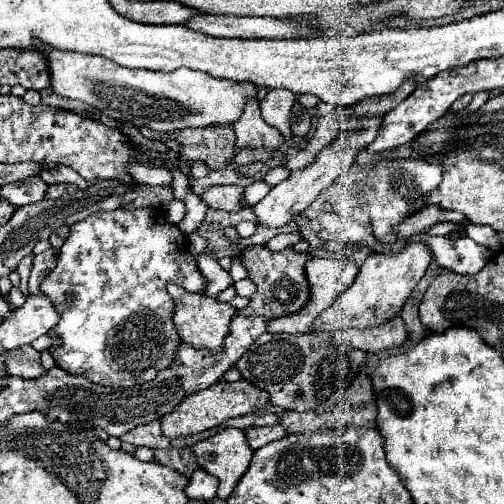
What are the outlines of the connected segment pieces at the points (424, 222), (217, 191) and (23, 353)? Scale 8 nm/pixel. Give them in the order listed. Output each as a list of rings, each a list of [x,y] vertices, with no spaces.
[[[430,205],[426,209],[422,209],[420,213],[414,213],[412,217],[408,217],[404,223],[400,223],[400,229],[398,229],[400,239],[412,237],[416,233],[424,233],[440,221],[442,221],[442,207],[440,205]]]
[[[224,185],[210,187],[202,195],[202,199],[208,203],[208,207],[222,209],[222,211],[232,211],[232,213],[244,209],[242,197],[244,197],[244,187],[238,187],[238,185],[230,185],[230,187],[224,187]]]
[[[22,345],[6,353],[6,373],[22,379],[36,379],[46,371],[40,365],[40,353],[32,345]]]

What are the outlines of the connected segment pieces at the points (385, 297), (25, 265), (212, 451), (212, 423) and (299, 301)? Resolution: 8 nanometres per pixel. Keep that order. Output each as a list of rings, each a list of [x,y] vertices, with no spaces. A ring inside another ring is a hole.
[[[410,243],[398,255],[372,253],[360,267],[360,273],[356,275],[352,287],[348,287],[330,309],[320,313],[320,317],[312,321],[312,329],[328,333],[350,327],[368,329],[394,319],[402,311],[406,299],[410,297],[422,275],[426,273],[428,265],[430,265],[430,249],[426,243]]]
[[[30,253],[30,255],[27,255],[26,257],[24,257],[24,259],[22,259],[22,261],[19,263],[18,267],[15,270],[20,277],[19,289],[25,297],[29,295],[27,284],[32,269],[33,259],[34,254]]]
[[[222,429],[214,437],[194,445],[192,451],[198,457],[200,467],[220,479],[220,499],[232,495],[254,455],[244,431],[240,429]]]
[[[240,379],[236,383],[218,381],[218,383],[210,385],[208,389],[204,389],[202,393],[194,393],[192,397],[186,397],[172,413],[164,415],[164,419],[162,419],[162,435],[166,439],[174,439],[174,437],[194,435],[194,433],[200,433],[200,431],[218,427],[224,421],[232,419],[232,417],[242,417],[242,415],[260,411],[262,407],[266,407],[268,399],[270,399],[268,393],[256,389],[254,385],[250,385],[244,379]]]
[[[252,245],[246,247],[240,255],[242,263],[248,269],[248,277],[256,283],[258,291],[256,295],[250,299],[248,307],[242,309],[240,313],[244,315],[262,315],[266,319],[274,319],[280,315],[290,315],[300,311],[308,297],[310,297],[310,287],[306,281],[306,271],[304,271],[304,263],[310,259],[308,253],[298,253],[294,249],[284,249],[284,251],[270,251],[264,245]]]

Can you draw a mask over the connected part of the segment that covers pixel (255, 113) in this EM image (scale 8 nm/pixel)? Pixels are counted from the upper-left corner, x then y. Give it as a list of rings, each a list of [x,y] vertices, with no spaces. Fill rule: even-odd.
[[[252,97],[252,101],[250,99],[246,101],[240,119],[234,123],[234,131],[238,137],[236,143],[240,149],[252,149],[252,147],[278,149],[284,143],[284,137],[260,117],[258,97]]]

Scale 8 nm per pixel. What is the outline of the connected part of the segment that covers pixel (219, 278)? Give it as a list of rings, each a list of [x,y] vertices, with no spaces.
[[[204,251],[196,257],[200,271],[204,273],[208,285],[206,285],[206,295],[208,297],[218,297],[218,293],[222,293],[224,289],[228,289],[230,285],[234,285],[232,277],[228,271],[224,271],[218,261],[216,261],[216,251]]]

